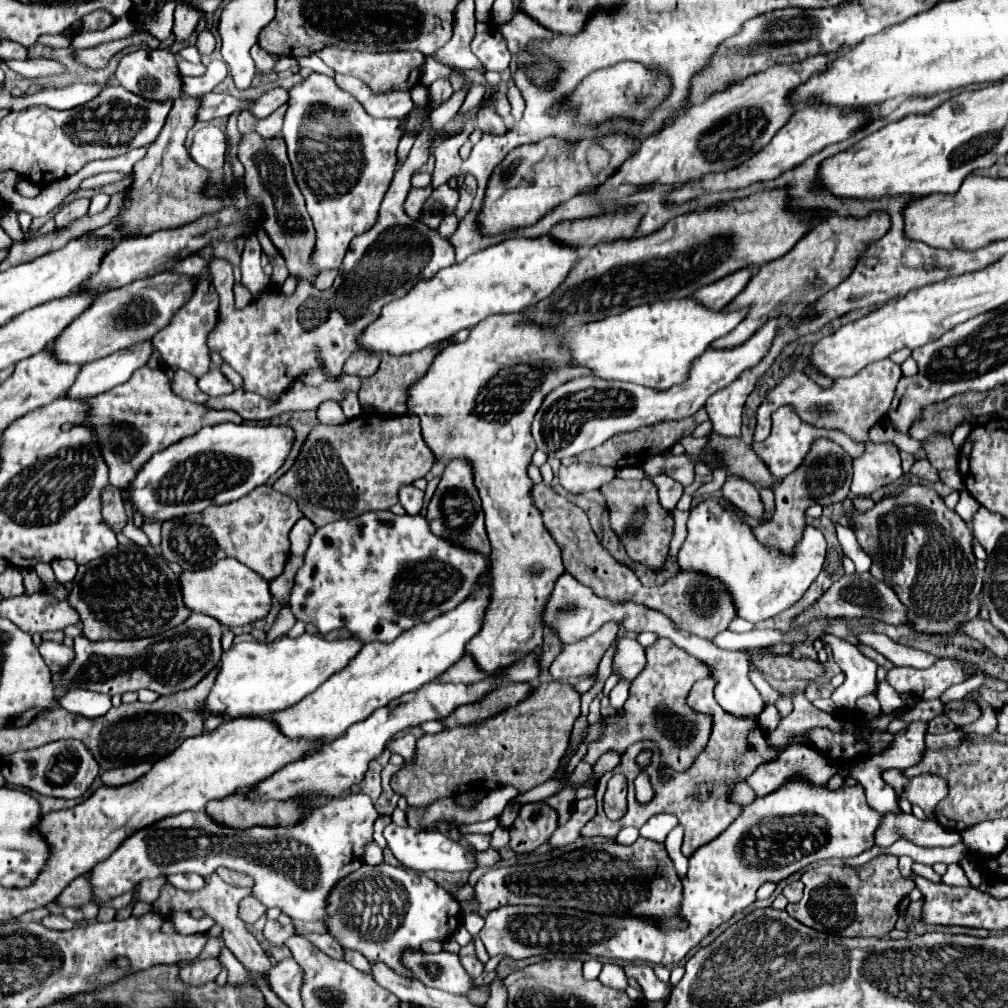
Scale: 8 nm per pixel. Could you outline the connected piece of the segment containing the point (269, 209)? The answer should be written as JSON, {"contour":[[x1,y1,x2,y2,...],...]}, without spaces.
{"contour":[[256,132,244,134,240,150,238,150,238,160,246,168,246,174,244,174,246,194,254,200,254,204,262,204,262,212,266,212,266,216,262,216,262,228,266,222,266,232,270,240,274,242,274,246,284,256,290,274,312,280,316,272,310,268,308,258,314,246,314,228,304,206,304,196,294,180,292,166,286,156,284,138,282,136,262,138,262,136,256,136]]}

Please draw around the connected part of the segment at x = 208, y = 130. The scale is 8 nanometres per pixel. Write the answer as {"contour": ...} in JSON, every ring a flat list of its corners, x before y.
{"contour":[[210,124,196,132,194,142,190,146,190,158,202,168,210,172,218,172,222,168,224,150,226,150,226,142,222,130]]}

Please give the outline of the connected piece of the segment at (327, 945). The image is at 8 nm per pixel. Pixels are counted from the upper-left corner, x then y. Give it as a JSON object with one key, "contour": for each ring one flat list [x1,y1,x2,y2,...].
{"contour":[[306,934,306,938,308,938,314,946,318,946,322,952,330,954,332,958,342,960,342,948,340,948,338,942,332,940,330,934]]}

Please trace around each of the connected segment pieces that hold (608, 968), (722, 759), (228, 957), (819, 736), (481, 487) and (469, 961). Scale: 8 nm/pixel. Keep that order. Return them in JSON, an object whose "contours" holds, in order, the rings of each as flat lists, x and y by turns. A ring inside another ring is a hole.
{"contours":[[[606,962,602,966,602,972,600,972,598,980,604,982,604,986,616,988,616,990,626,990,626,986,628,986,628,980,624,976,624,970,618,964,614,964,614,962]],[[712,676,696,682,688,694,688,704,690,708,694,708,694,712,708,712,712,716,712,734,708,740,708,746,698,754,696,762,686,770,686,772,674,772,672,770,672,780,666,784,660,784,658,780,658,756,656,756,656,774,654,774,654,764,646,766,644,772,652,776,652,788,654,788,654,798,646,804,640,804,636,800,636,796,632,794,632,782,634,778,642,772,638,768,638,764,634,762,636,754,642,748,652,748,658,750,658,744,654,744,652,740,638,740,634,742,624,754,622,754,622,762,620,766,616,766,612,772,606,772,598,782,596,782,596,800,598,800,598,812,596,816,582,828,580,836,584,838,592,838,592,836,604,836,604,838,616,838,616,834,624,828,624,826,634,826,634,828,642,828,654,814,660,812,670,812,674,814,680,824,684,826,686,834,684,834,684,846,682,846,682,854,686,858,690,858,702,844,708,844,710,840,714,840,718,834,722,834,740,814,740,806,738,804,726,804,726,792,730,790,730,786,734,784,734,780,744,780,746,776,750,776,750,772,756,770,758,764,768,762,772,758,776,758,778,754,774,750,770,750,764,742,762,730,756,724,756,718,738,718,732,716,728,712,724,712,718,702,714,700,714,680],[614,772,622,772,628,778,628,810,620,820,610,820,604,810,602,810,602,796,604,796,604,788,606,782,610,780,610,776]],[[224,946,218,956,220,964,228,970,228,984,254,984,254,978,246,968,242,968,242,962]],[[816,728,808,734,808,742,816,748,816,750,828,750,828,736,832,732,830,730,822,730,822,728]],[[502,314,490,316,482,320,478,326,470,330,470,336,462,344,448,346,440,356,434,358,426,374,416,380,408,396,408,412,418,414,422,422,422,438,430,444,436,460,448,464,454,458,466,458,472,464,472,478,478,488,482,508,486,514,486,532,492,544,492,592,494,600,490,600,490,612,486,612,486,624,482,624,478,636,466,644,466,650,474,656,476,664,494,672,502,666,510,666,516,660,524,658,530,652,542,648,542,610,552,592,556,578,564,572,560,548,544,528,542,514,534,508,534,498,530,496,534,482,528,476,528,466,536,444,530,434,530,422,536,414,542,398,554,390,556,386,572,380,576,376,586,376,586,368,570,368,566,366,566,350,558,348,560,332,538,328,536,324,524,322,522,314],[500,428,510,428,512,436,502,438]],[[466,956,466,958,460,958,460,962,462,962,462,966,466,968,466,972,468,972,472,978,478,978,478,976,482,974,482,970,484,970,482,962,480,962,476,956]]]}

